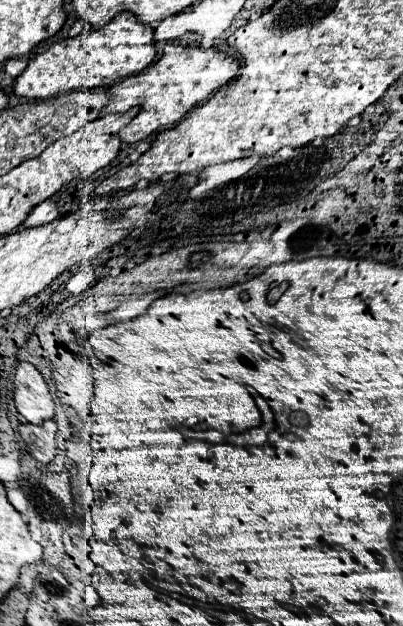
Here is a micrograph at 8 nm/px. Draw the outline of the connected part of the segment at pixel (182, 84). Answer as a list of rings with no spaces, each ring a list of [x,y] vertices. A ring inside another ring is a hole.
[[[168,44],[164,46],[162,58],[152,66],[148,66],[144,74],[130,76],[128,80],[110,88],[114,100],[110,100],[110,104],[102,110],[102,116],[110,112],[126,112],[134,106],[140,106],[140,114],[120,132],[120,138],[124,142],[140,142],[160,128],[174,126],[180,118],[184,118],[184,114],[190,108],[204,102],[220,86],[234,80],[238,76],[238,68],[240,68],[240,60],[236,56],[220,52],[212,46],[206,48],[206,46]]]

